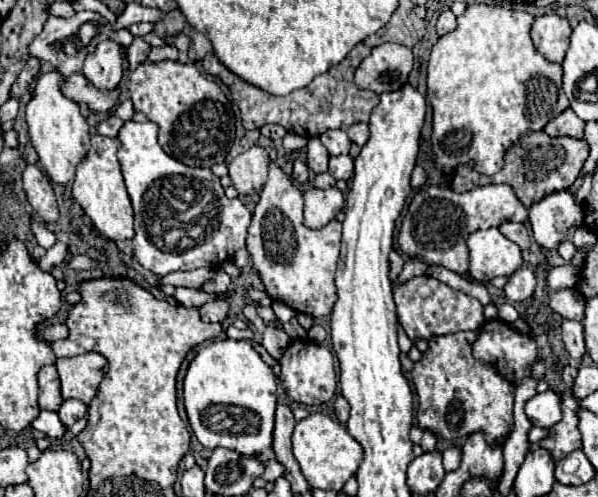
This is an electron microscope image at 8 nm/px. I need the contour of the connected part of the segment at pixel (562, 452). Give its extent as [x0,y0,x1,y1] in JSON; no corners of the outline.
[528,392,582,462]

